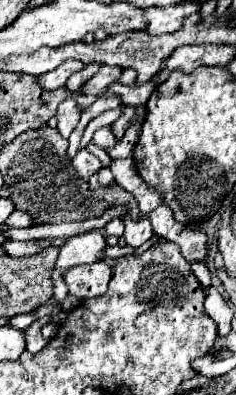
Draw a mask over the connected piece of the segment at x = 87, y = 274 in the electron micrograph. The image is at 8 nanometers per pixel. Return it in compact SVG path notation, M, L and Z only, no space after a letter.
M96 261L90 265L76 265L64 273L64 281L68 291L76 295L80 301L104 295L110 283L112 269L104 261Z

